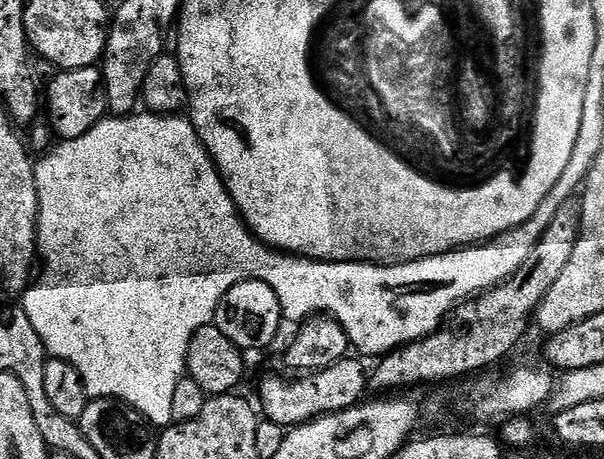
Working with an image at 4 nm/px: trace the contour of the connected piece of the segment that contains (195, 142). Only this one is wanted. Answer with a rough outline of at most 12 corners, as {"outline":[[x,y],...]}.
{"outline":[[183,115],[35,161],[23,293],[92,400],[173,423],[190,338],[245,282],[359,355],[515,276],[543,200],[402,264],[249,230]]}

